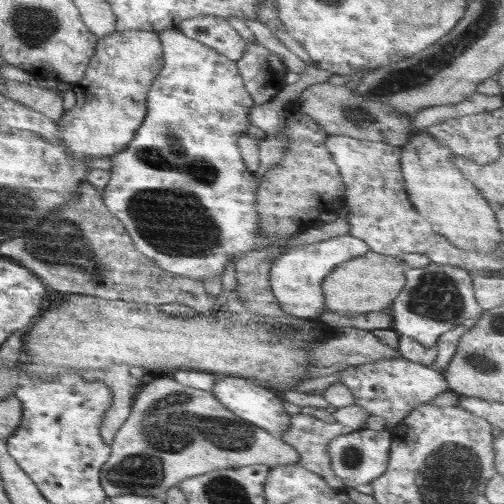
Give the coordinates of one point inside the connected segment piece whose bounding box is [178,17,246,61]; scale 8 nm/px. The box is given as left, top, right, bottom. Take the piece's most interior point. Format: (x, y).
(215, 33)

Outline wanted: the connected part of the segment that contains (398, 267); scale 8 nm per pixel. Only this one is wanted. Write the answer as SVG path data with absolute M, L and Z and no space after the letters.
M368 251L360 257L336 265L320 284L326 310L348 314L350 317L367 312L388 311L392 301L405 285L404 274L408 268L409 264L402 259L374 251Z

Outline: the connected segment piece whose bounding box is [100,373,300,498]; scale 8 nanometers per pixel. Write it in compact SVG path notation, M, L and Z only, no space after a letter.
M169 373L160 374L156 380L140 387L134 397L128 418L112 440L110 456L100 469L100 482L107 497L135 495L163 498L168 489L177 486L184 479L212 470L256 464L273 467L294 464L298 461L300 454L293 446L274 434L251 427L248 421L225 408L212 392L179 384Z

